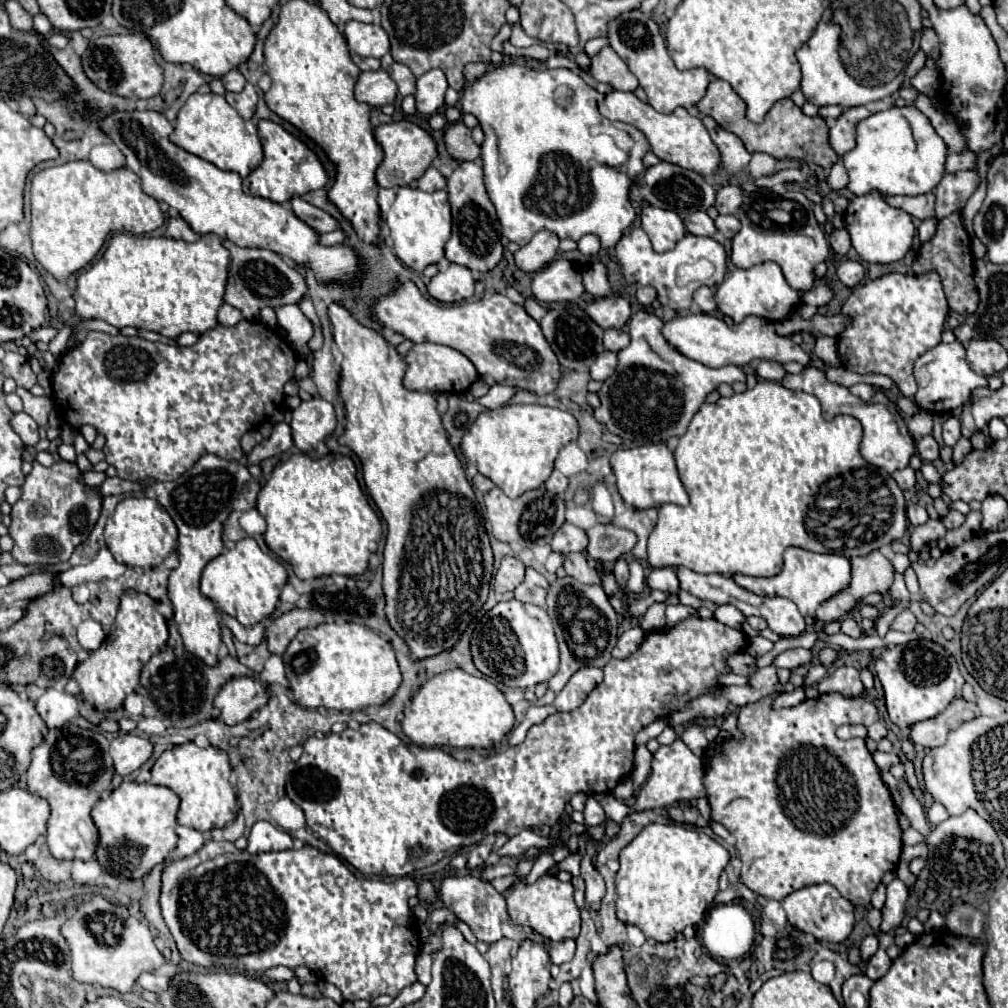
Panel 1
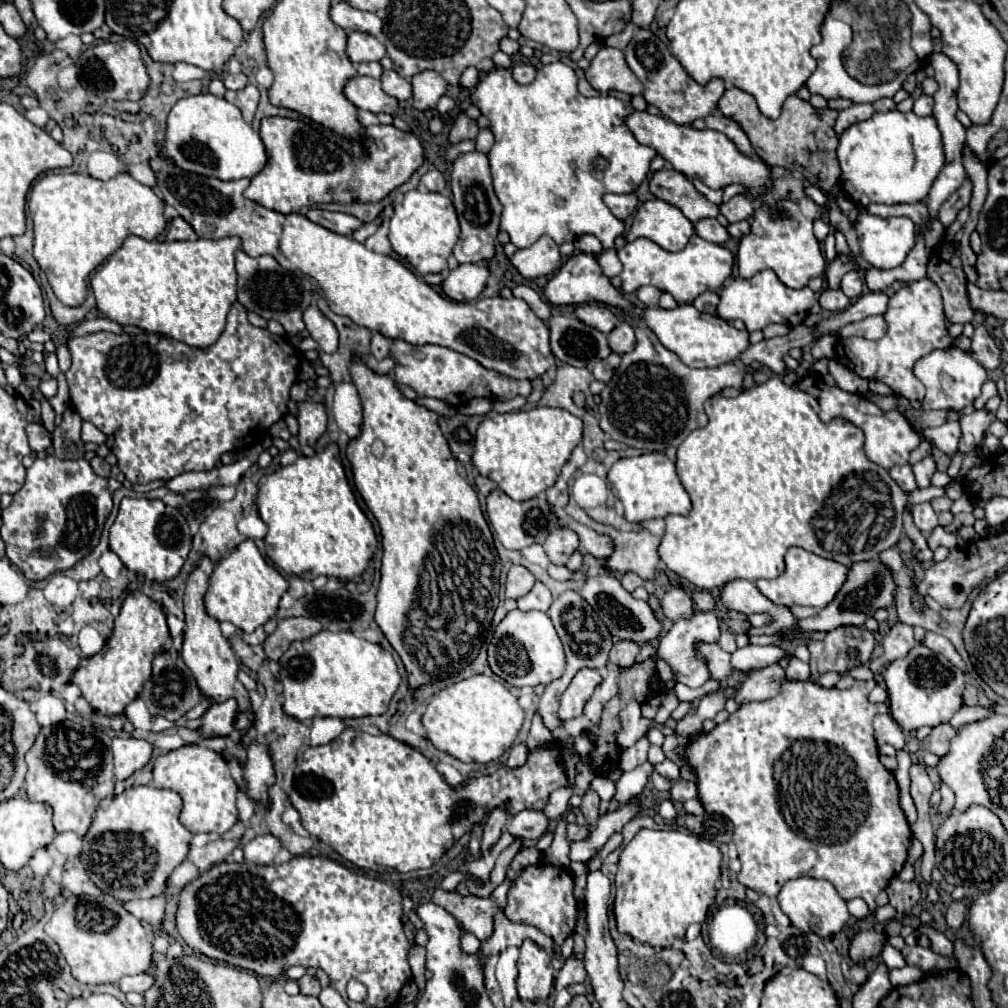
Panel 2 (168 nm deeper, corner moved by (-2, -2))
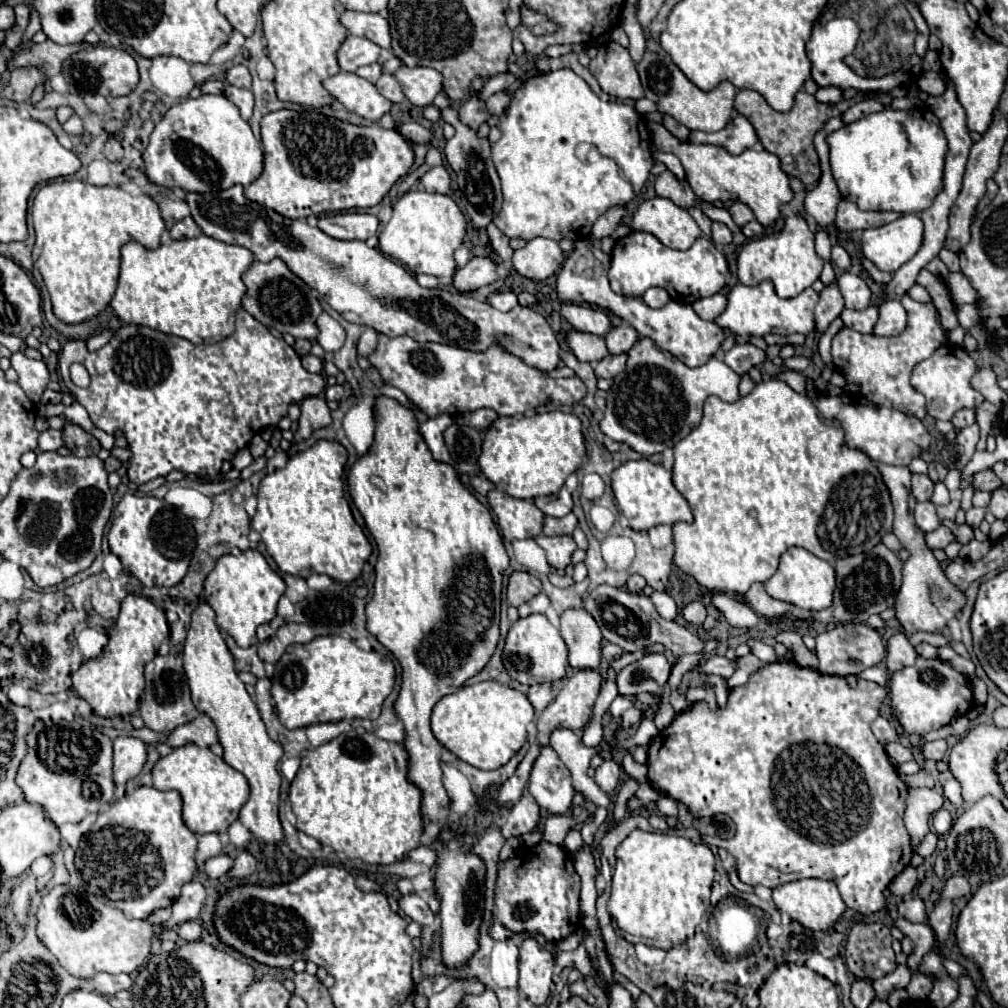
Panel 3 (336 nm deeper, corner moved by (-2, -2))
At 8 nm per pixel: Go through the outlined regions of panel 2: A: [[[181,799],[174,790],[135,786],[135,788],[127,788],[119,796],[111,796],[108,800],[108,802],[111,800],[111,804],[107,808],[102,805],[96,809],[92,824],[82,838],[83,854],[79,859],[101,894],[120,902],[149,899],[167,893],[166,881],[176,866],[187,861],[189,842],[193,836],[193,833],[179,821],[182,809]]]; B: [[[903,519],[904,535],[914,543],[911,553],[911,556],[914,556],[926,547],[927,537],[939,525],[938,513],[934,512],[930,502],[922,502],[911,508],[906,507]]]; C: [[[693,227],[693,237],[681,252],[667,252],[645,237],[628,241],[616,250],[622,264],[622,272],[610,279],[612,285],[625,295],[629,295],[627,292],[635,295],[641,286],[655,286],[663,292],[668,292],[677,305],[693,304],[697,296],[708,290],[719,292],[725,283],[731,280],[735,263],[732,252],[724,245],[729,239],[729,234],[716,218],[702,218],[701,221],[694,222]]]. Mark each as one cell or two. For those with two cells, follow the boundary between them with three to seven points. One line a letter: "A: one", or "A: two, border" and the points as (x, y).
A: one
B: two, border (911, 508), (909, 510), (914, 525), (926, 537)
C: two, border (694, 233), (708, 241), (723, 245)

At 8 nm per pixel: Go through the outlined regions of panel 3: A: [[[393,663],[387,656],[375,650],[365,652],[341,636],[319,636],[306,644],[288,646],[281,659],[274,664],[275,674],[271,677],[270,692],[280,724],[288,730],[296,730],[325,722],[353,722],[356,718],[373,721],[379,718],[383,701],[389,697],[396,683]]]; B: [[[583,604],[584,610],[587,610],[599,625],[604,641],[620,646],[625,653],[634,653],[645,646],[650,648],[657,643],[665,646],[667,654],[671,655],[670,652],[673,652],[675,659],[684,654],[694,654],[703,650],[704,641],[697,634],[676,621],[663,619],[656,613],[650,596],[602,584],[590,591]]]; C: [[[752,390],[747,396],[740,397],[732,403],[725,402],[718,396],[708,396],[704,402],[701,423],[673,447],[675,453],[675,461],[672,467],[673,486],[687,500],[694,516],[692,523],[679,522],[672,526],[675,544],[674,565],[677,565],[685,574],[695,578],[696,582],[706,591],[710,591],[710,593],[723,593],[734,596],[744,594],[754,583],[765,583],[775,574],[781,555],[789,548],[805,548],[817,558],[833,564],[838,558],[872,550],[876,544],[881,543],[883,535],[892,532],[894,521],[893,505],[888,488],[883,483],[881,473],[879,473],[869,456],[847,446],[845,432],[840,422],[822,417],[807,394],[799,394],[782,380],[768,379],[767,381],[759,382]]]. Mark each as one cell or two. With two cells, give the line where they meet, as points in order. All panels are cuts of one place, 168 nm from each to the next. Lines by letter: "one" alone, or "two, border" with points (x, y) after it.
A: one
B: one
C: one

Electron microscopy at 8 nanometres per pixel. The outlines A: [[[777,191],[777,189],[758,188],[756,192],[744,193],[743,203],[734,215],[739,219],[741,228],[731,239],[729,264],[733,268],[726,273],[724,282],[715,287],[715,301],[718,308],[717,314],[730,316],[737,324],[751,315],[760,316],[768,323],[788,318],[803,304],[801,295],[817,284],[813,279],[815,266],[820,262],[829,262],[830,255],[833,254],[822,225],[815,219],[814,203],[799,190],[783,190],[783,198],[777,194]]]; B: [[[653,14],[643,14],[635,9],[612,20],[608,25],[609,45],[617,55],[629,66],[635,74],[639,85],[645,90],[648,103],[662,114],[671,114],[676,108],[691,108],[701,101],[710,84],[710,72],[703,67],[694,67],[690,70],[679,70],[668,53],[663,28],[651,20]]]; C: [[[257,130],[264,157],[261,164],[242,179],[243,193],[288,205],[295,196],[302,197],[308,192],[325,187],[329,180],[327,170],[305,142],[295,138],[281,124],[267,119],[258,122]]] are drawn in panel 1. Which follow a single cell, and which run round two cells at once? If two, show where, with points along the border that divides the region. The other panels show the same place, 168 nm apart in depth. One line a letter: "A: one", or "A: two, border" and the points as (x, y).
A: two, border (733, 267), (745, 269), (762, 261), (773, 261), (782, 271), (785, 280), (801, 294)
B: one
C: one

